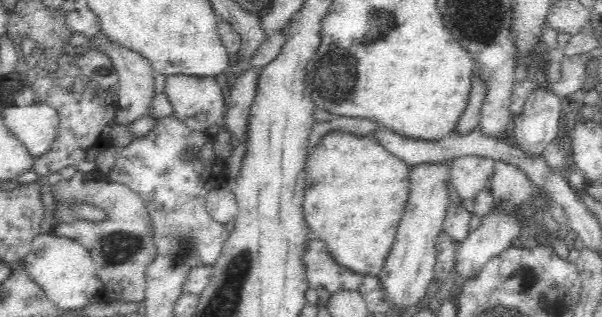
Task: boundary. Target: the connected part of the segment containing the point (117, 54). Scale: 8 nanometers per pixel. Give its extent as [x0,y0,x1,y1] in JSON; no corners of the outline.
[88,29,156,125]

